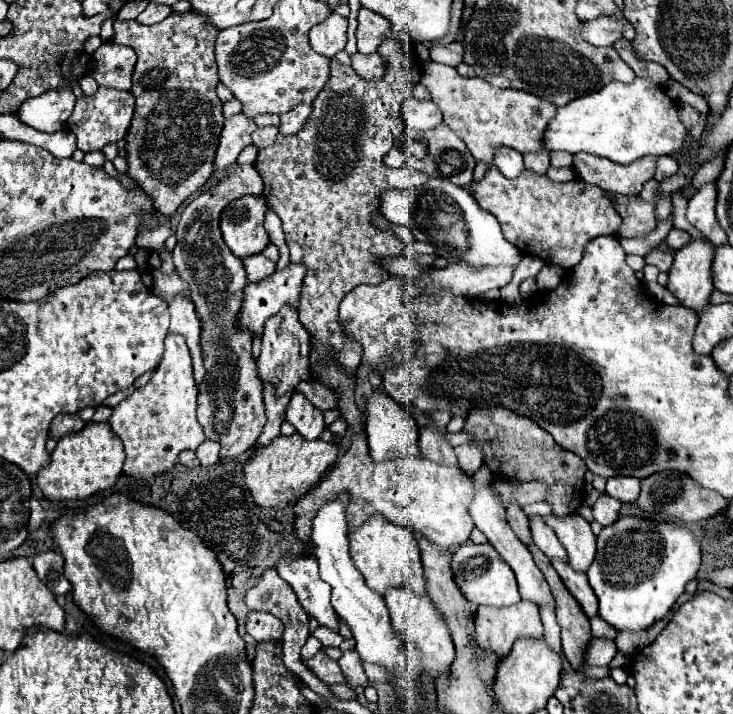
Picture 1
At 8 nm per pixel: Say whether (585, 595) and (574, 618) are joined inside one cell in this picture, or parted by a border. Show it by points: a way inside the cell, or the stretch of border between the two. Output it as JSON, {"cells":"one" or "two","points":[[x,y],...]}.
{"cells":"two","points":[[551,560],[552,567],[558,572],[568,591],[578,600],[579,606],[590,618]]}

